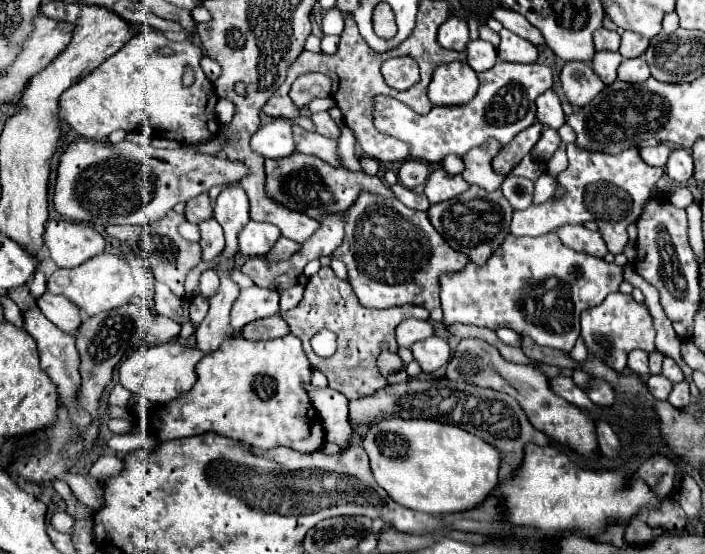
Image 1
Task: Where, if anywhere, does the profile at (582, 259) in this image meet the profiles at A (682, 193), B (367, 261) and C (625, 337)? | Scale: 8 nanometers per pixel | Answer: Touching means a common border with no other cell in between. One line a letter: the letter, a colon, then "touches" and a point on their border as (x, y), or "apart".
A: apart
B: touches (440, 289)
C: touches (593, 306)

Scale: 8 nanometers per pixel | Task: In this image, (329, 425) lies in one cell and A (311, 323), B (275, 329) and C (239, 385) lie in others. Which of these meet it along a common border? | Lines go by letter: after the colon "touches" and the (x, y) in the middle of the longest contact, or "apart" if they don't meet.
A: touches (339, 392)
B: apart
C: touches (315, 409)

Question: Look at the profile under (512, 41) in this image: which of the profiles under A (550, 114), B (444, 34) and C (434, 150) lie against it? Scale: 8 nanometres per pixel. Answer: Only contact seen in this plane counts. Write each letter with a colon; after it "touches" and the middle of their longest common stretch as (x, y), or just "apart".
A: apart
B: apart
C: touches (516, 62)

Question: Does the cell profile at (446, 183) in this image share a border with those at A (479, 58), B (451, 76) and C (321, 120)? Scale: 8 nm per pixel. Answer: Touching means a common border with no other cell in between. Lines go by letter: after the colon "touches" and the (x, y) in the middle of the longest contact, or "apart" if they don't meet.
A: apart
B: apart
C: apart

